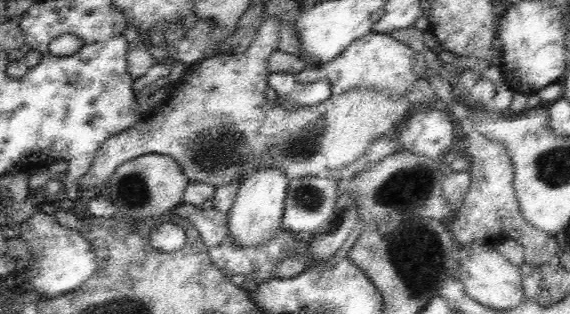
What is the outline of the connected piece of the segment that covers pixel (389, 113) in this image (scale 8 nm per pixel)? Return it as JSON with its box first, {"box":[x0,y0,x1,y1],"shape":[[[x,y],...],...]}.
{"box":[77,16,411,190],"shape":[[[265,16],[245,52],[216,52],[190,64],[185,74],[173,83],[164,97],[145,111],[132,127],[115,134],[101,145],[91,168],[77,180],[79,188],[89,190],[104,187],[122,162],[149,153],[166,154],[179,163],[190,182],[205,182],[216,188],[231,183],[239,185],[249,175],[265,166],[274,166],[277,170],[282,170],[288,179],[292,179],[337,175],[339,168],[355,160],[364,160],[368,146],[377,138],[389,136],[408,114],[411,102],[407,95],[397,95],[387,89],[357,87],[332,93],[327,100],[317,104],[297,105],[294,110],[287,110],[280,104],[275,104],[275,101],[267,100],[267,61],[271,53],[278,50],[279,23],[277,17]]]}

